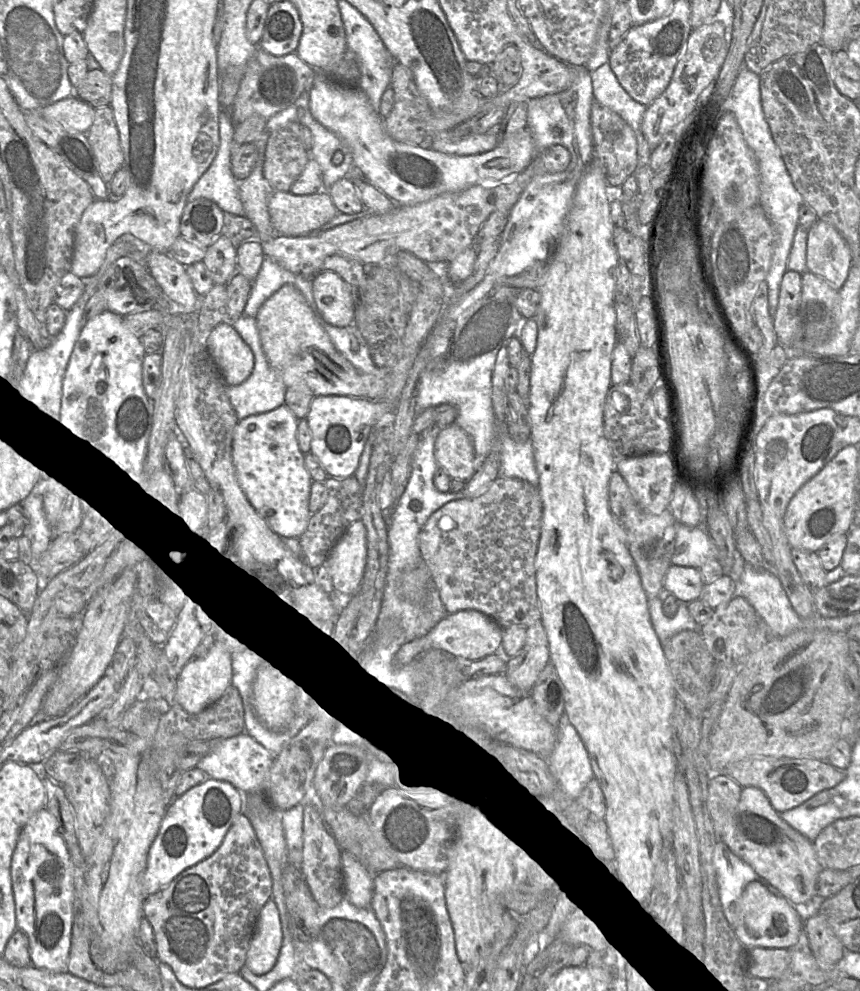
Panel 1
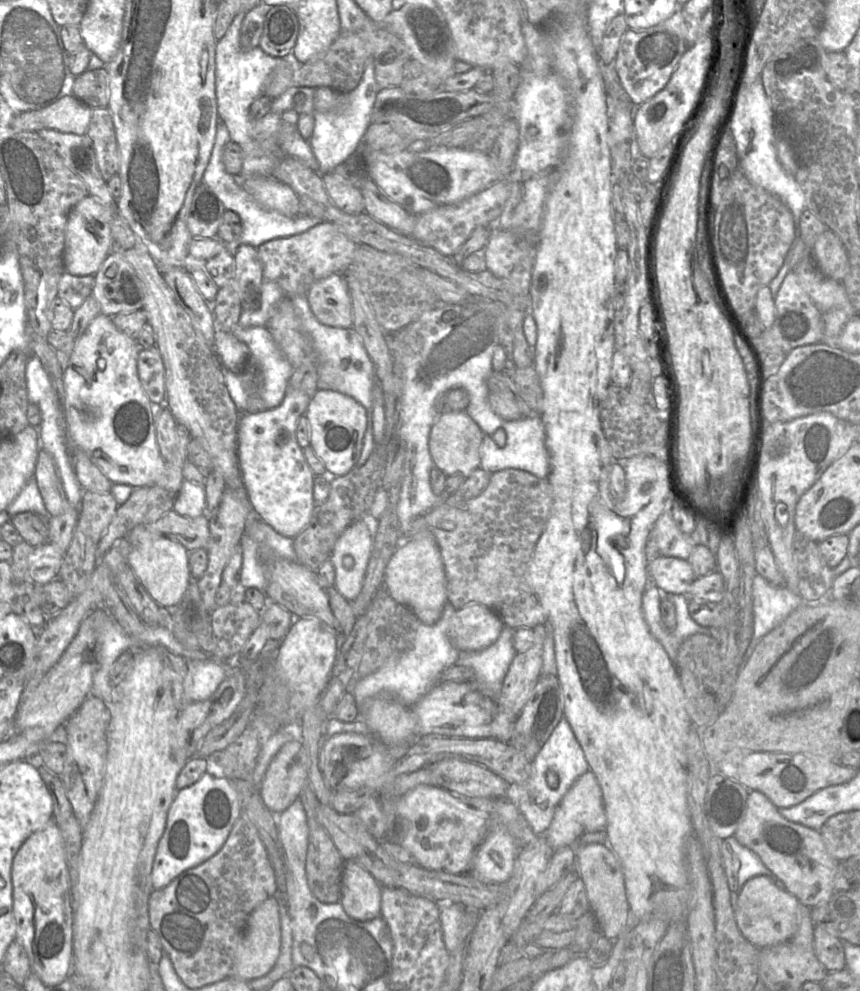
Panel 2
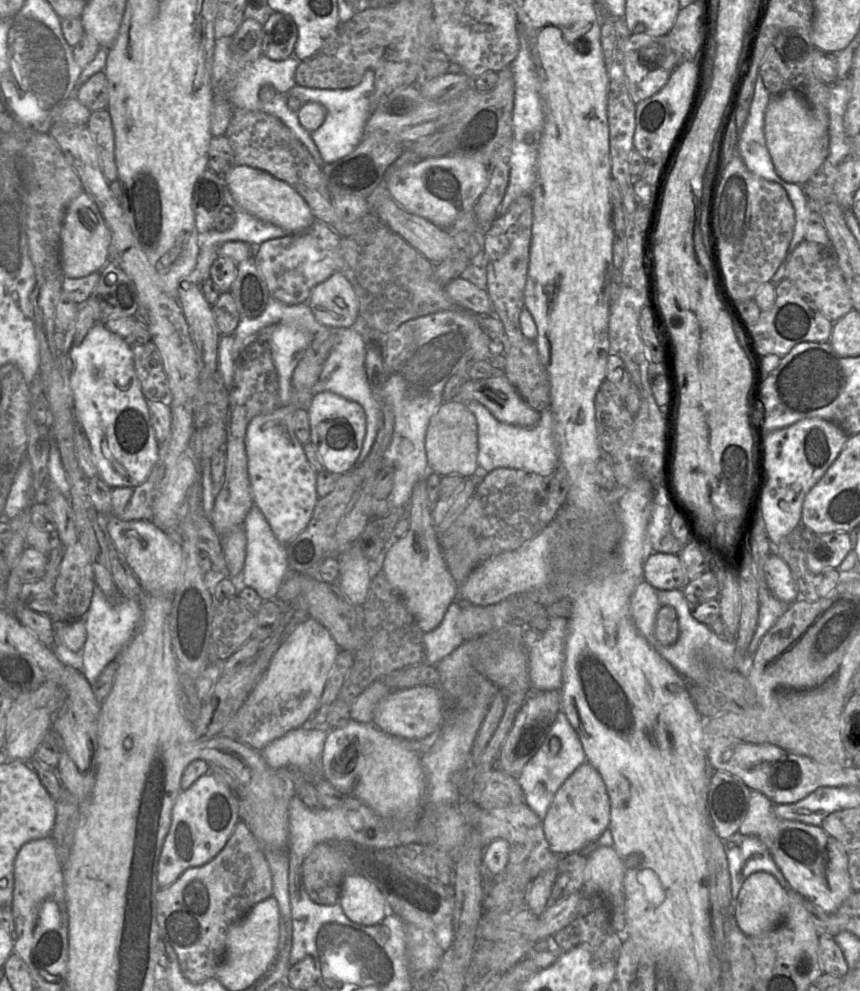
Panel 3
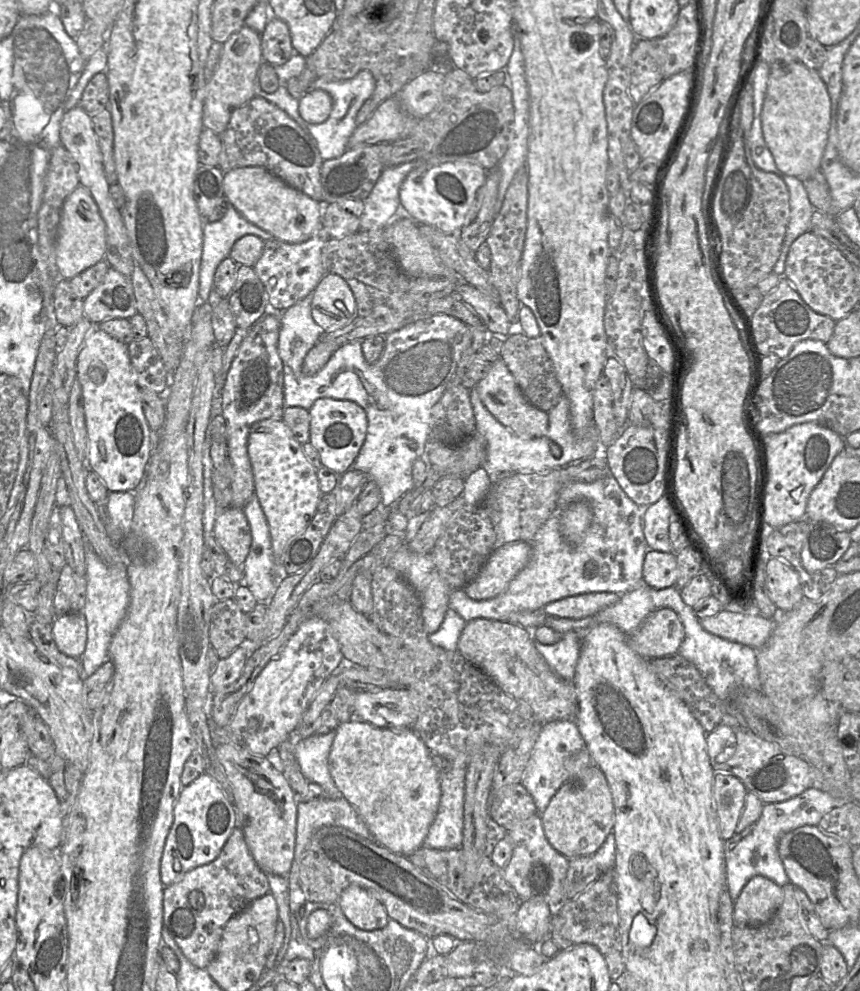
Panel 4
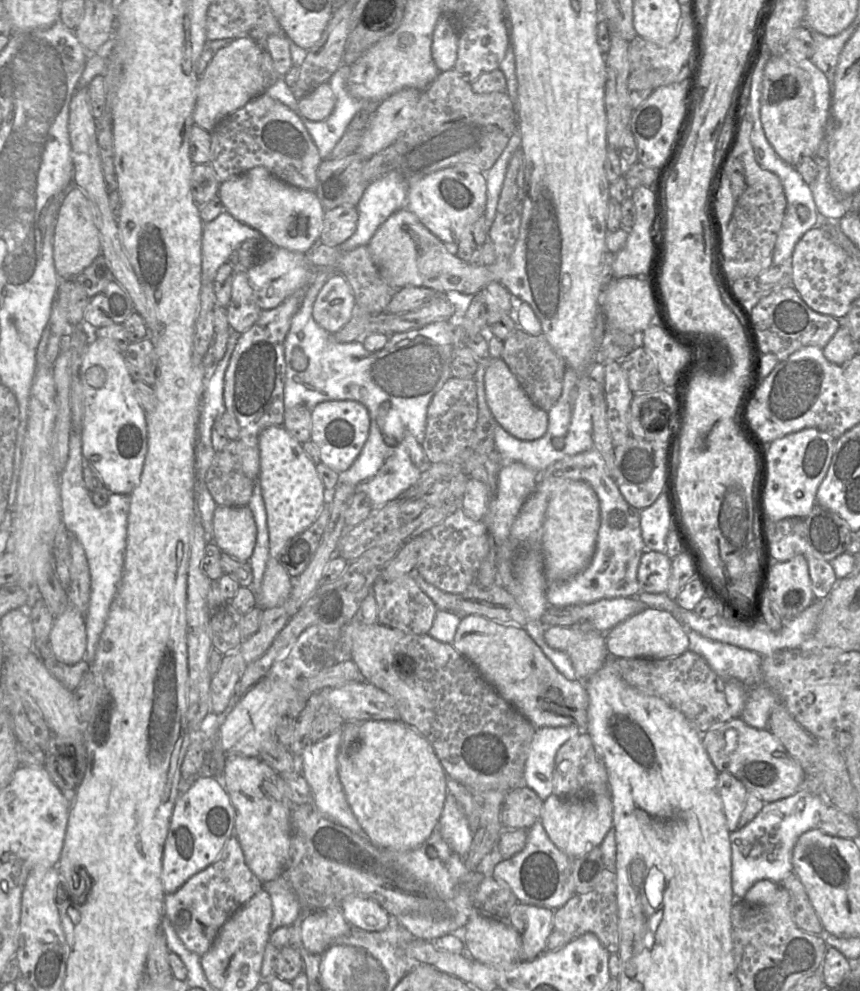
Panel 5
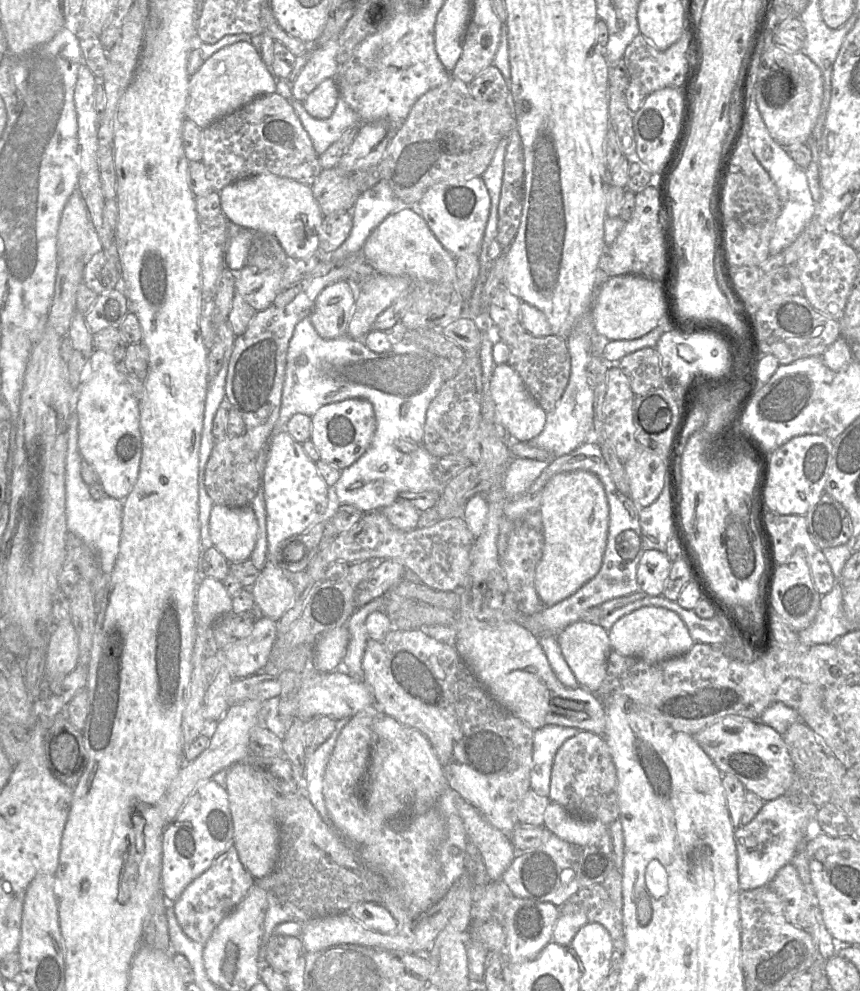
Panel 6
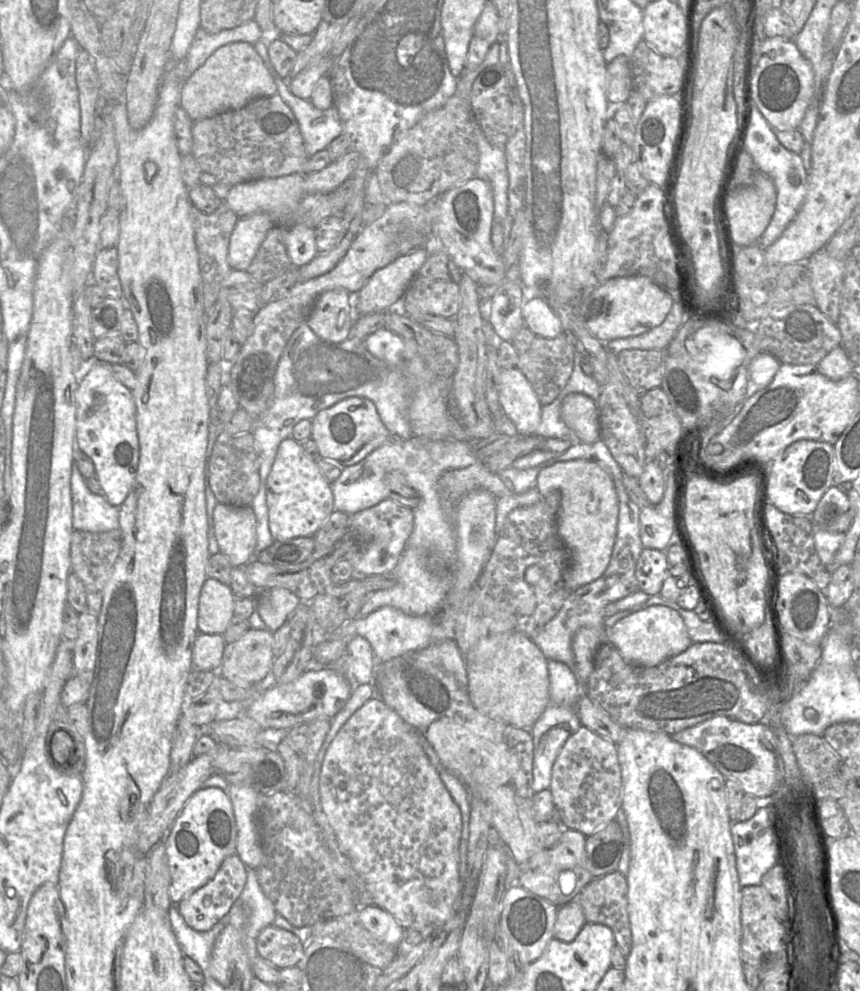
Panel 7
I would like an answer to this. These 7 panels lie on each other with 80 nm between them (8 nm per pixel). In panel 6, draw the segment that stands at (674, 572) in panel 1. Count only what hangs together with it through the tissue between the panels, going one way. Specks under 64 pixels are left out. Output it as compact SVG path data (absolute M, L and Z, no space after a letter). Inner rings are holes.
M646 549L637 567L639 589L647 596L662 595L672 562L665 552Z

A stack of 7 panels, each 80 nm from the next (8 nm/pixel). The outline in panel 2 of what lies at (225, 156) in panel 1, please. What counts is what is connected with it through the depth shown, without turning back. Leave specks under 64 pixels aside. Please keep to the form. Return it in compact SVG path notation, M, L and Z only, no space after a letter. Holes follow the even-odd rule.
M218 118L215 143L211 152L209 163L204 171L202 183L207 185L219 198L226 210L238 214L242 222L242 232L238 239L238 245L247 244L258 248L263 243L277 239L301 234L321 223L318 218L309 215L287 217L277 211L267 209L258 204L241 186L238 176L229 174L222 162L224 146L231 141L228 128Z

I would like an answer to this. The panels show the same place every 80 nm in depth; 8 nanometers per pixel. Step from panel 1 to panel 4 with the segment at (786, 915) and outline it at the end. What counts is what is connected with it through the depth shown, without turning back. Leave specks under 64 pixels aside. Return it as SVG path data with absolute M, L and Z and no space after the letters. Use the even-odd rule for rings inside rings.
M757 875L744 886L734 902L734 925L753 927L767 923L784 900L784 890L773 880Z

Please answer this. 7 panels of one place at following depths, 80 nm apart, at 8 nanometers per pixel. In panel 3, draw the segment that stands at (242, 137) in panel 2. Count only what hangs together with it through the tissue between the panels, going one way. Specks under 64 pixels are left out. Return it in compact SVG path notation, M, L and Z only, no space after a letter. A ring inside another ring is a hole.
M222 37L216 40L214 48L214 61L212 69L212 86L215 88L225 88L229 92L229 101L234 109L247 109L251 111L261 111L262 103L259 100L259 91L262 86L269 84L273 86L277 93L286 94L292 87L296 86L295 73L300 63L293 55L285 60L271 60L265 55L260 55L257 60L243 67L238 65L231 56L232 37Z

